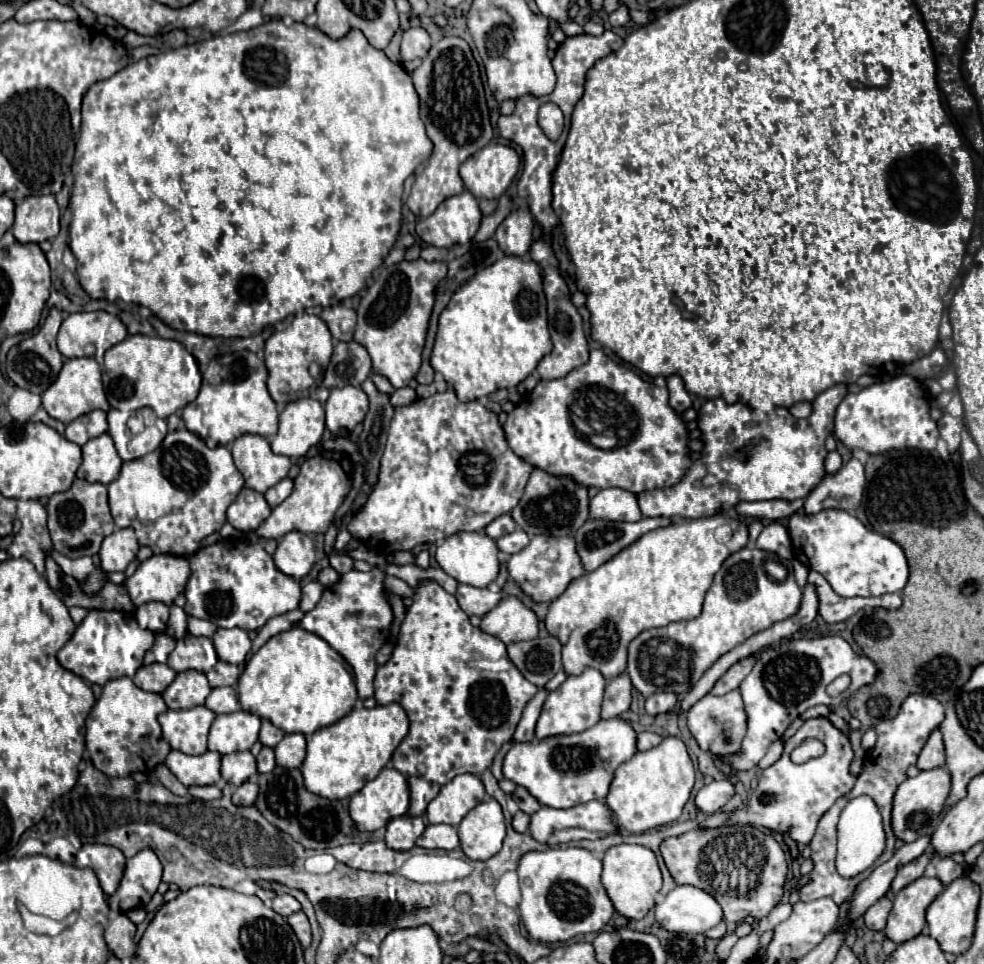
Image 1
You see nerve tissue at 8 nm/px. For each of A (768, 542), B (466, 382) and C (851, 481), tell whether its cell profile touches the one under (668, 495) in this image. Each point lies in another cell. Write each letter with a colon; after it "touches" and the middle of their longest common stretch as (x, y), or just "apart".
A: apart
B: apart
C: touches (815, 486)

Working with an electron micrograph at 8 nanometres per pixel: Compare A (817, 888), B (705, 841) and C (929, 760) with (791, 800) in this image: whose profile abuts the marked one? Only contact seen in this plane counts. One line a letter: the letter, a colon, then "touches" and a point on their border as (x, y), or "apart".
A: touches (819, 820)
B: touches (753, 825)
C: apart

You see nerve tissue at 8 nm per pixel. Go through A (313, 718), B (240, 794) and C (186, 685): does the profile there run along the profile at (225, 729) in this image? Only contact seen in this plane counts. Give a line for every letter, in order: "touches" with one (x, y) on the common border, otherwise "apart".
A: touches (252, 712)
B: apart
C: apart

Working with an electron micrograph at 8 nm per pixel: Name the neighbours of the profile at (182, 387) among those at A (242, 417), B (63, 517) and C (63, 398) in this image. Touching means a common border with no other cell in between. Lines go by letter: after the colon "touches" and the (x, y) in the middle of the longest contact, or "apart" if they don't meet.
A: touches (197, 393)
B: apart
C: touches (104, 388)

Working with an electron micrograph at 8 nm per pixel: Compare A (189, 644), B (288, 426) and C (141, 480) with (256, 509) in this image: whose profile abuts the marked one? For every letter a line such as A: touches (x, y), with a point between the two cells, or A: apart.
A: apart
B: apart
C: touches (231, 503)

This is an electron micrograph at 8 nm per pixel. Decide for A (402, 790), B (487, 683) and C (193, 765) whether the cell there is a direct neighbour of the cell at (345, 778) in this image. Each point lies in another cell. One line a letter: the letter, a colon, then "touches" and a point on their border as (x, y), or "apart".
A: touches (367, 781)
B: touches (408, 724)
C: apart

